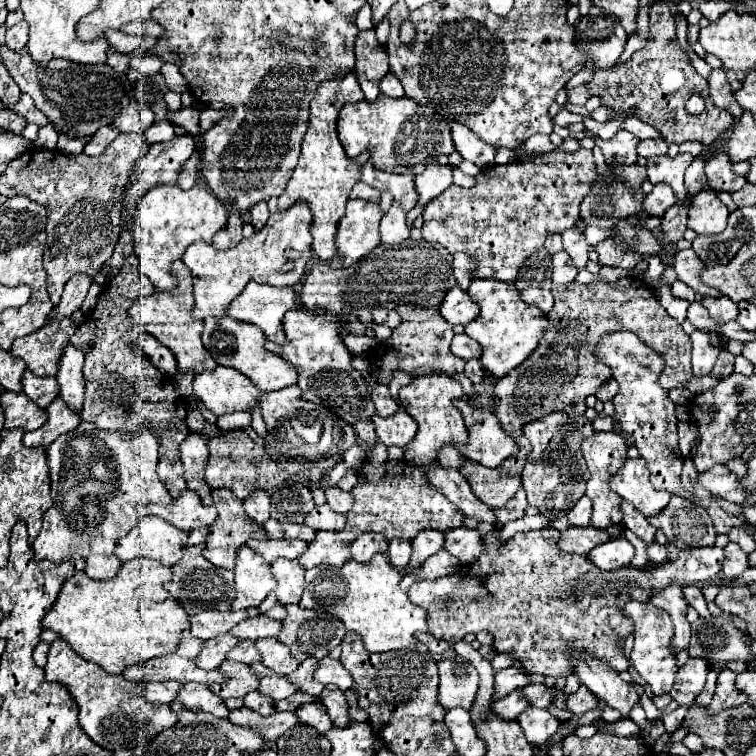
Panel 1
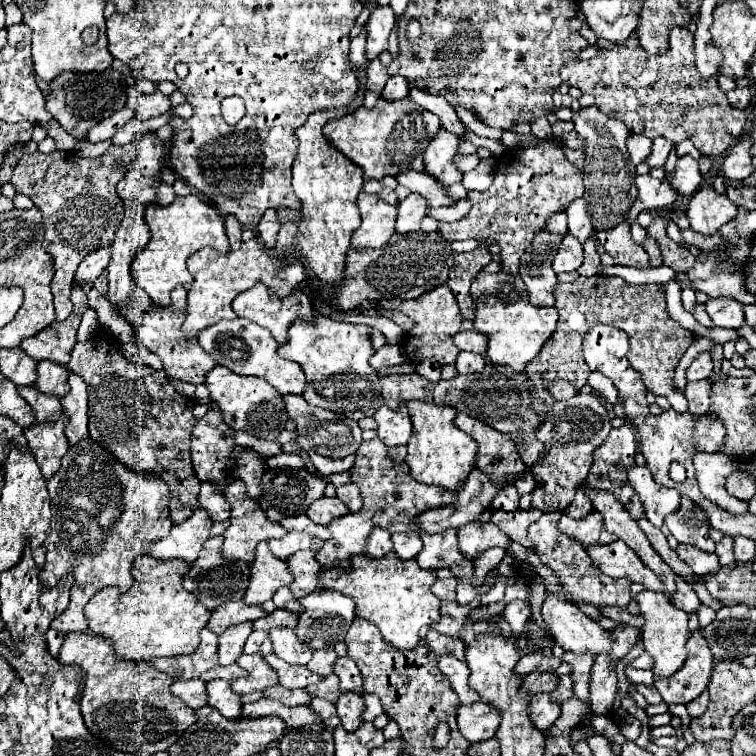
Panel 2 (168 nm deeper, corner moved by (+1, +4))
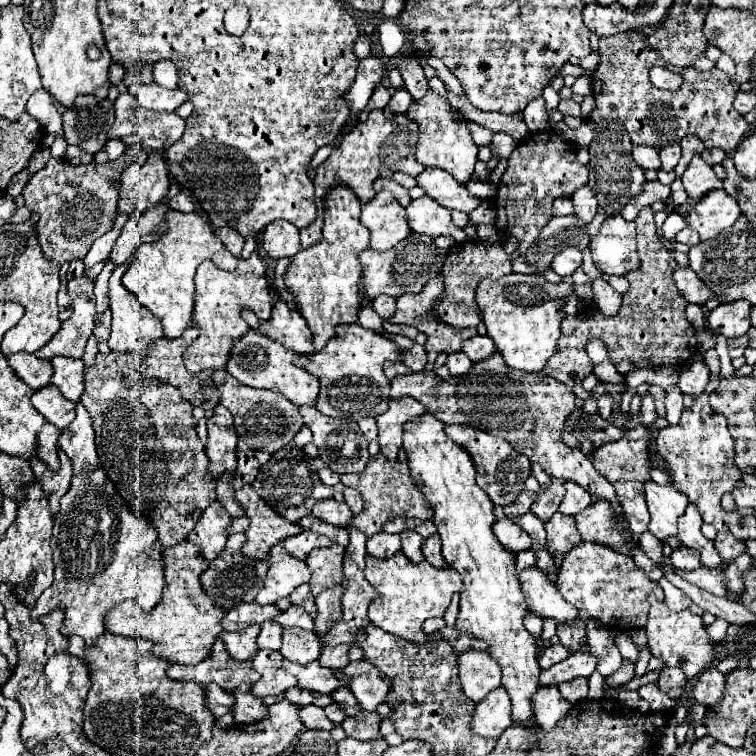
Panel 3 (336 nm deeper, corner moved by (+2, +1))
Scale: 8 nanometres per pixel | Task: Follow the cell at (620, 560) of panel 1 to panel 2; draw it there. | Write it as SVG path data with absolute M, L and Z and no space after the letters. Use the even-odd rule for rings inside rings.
M621 540L611 544L593 544L587 548L593 564L607 576L625 576L631 582L645 584L647 590L663 590L661 580L637 558L637 554Z

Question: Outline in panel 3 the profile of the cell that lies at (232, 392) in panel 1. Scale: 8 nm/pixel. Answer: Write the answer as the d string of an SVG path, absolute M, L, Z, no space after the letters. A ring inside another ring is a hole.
M214 371L214 383L220 391L220 405L224 405L236 425L238 437L242 437L250 449L254 451L266 451L276 453L280 451L288 441L294 439L294 435L302 429L302 417L298 413L298 407L292 405L286 397L280 393L272 393L266 389L250 389L242 383L238 383L228 371Z

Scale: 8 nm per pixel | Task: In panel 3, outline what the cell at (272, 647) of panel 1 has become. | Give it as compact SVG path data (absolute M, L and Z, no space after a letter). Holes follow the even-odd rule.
M284 629L282 635L282 649L280 653L294 663L310 663L316 657L320 657L320 641L318 637L314 637L314 631L304 631L304 629Z

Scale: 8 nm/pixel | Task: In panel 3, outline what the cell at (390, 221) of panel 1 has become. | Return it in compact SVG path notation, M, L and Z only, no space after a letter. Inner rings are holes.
M424 195L420 199L414 199L406 207L410 227L416 233L428 235L428 237L440 237L440 235L452 235L458 243L466 239L466 233L456 227L450 219L450 211L444 209L440 203L436 203L432 197Z

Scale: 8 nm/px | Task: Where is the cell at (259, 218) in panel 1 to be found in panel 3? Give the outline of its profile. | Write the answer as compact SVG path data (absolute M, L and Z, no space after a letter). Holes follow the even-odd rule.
M272 221L264 231L264 249L272 259L296 255L300 251L298 227L290 221Z

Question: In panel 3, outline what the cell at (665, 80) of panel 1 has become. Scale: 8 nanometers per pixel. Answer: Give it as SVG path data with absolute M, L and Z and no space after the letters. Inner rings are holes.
M616 33L610 37L600 39L600 65L596 71L586 73L580 65L566 63L560 69L560 75L574 75L574 77L592 77L600 79L600 85L594 91L596 109L592 111L594 123L620 123L630 139L632 145L650 145L650 147L664 147L674 143L678 137L684 139L686 135L698 135L708 147L720 147L724 151L734 151L748 131L748 123L736 109L732 101L736 91L730 83L730 77L720 71L696 71L694 67L682 69L684 83L678 91L662 91L656 89L648 79L648 69L654 65L664 65L654 49L648 47L648 39L640 33Z

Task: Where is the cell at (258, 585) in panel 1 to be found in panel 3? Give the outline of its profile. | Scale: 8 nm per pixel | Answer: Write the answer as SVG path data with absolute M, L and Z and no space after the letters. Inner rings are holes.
M282 545L270 551L270 569L262 591L256 595L256 603L270 605L282 597L288 597L296 587L310 581L310 569L302 559L292 557Z

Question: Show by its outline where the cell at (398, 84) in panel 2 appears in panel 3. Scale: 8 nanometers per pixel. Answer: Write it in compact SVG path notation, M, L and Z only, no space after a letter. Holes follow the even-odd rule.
M400 89L400 91L394 93L394 97L390 99L390 105L388 105L386 109L388 109L390 113L406 113L408 107L410 107L410 103L412 103L410 93L408 93L406 89Z

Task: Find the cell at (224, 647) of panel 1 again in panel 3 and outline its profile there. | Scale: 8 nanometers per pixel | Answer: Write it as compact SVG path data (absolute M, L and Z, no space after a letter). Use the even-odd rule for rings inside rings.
M250 625L248 629L236 631L236 633L222 633L222 641L226 643L226 649L230 653L232 659L236 661L246 661L252 659L258 651L258 633L260 633L260 625Z

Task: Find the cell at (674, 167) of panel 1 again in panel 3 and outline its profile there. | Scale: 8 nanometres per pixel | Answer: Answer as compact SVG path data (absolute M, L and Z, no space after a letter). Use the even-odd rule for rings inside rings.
M700 155L692 157L686 173L682 175L682 183L684 183L684 189L690 199L702 199L712 189L724 187L724 183L716 177L712 167Z

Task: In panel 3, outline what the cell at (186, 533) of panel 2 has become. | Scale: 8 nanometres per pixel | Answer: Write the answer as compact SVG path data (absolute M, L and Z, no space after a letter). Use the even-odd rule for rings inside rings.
M214 501L198 519L196 527L190 531L188 541L198 543L202 547L202 555L208 561L214 561L224 549L228 539L228 527L232 525L232 517L224 509L222 503Z

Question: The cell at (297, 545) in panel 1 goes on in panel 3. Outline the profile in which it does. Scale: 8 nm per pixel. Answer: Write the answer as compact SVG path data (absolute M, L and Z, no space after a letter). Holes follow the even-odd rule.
M302 531L300 535L294 535L294 537L288 537L282 541L282 545L286 547L288 553L292 553L294 557L300 557L300 559L306 559L308 553L312 549L318 549L318 547L330 547L332 541L320 533L314 533L314 531Z

